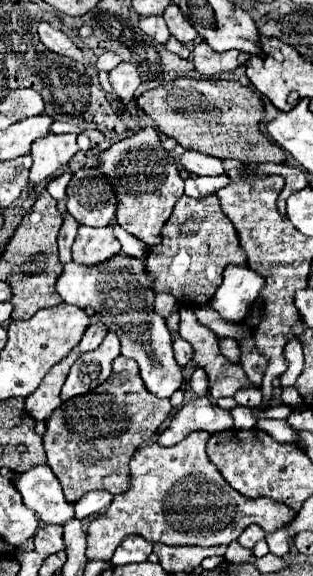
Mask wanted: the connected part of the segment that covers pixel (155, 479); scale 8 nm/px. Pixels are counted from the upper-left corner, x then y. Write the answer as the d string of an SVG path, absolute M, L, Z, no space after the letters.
M191 432L185 440L171 448L163 448L159 444L149 444L139 448L131 458L131 474L129 474L129 488L113 498L109 508L93 518L87 530L87 558L89 560L111 560L119 540L129 534L145 536L149 542L163 542L173 546L221 546L229 544L239 538L239 534L247 528L247 524L259 524L267 534L275 532L283 524L287 524L295 514L277 500L271 498L247 498L233 490L219 470L211 464L209 456L205 454L205 444L211 434L207 432Z

